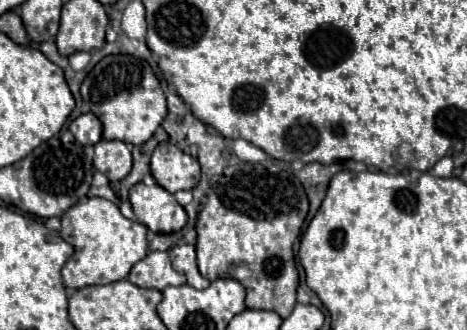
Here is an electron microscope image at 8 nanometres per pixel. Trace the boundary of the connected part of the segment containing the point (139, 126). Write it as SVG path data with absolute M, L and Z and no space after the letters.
M127 54L105 56L83 80L81 96L83 96L83 100L87 100L91 104L91 112L101 120L103 138L107 138L107 140L123 140L127 144L145 144L167 116L165 94L159 86L159 80L155 78L151 66L145 60L135 58L135 56L127 56Z

